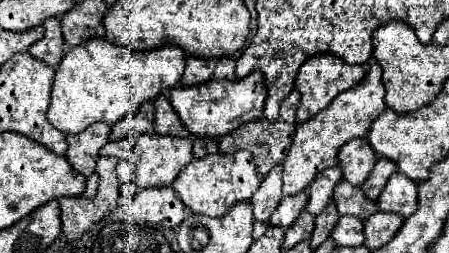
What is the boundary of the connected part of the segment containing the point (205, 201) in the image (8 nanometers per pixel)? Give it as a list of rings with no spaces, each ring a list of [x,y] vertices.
[[[237,150],[233,154],[207,154],[203,158],[193,158],[185,168],[179,178],[173,182],[173,190],[179,194],[183,204],[193,212],[193,214],[205,214],[205,216],[225,216],[231,206],[237,202],[251,200],[255,190],[259,188],[261,178],[259,172],[255,170],[255,162],[251,158],[249,150]]]

